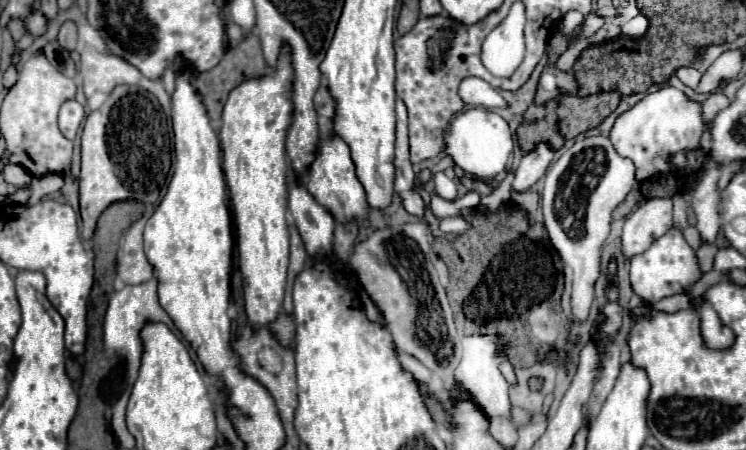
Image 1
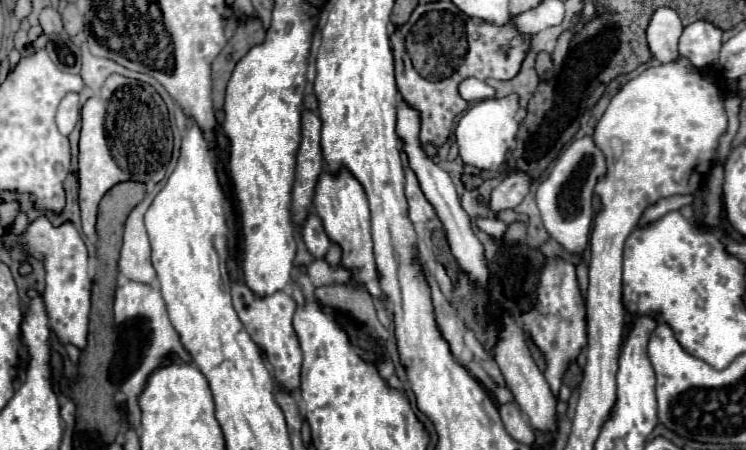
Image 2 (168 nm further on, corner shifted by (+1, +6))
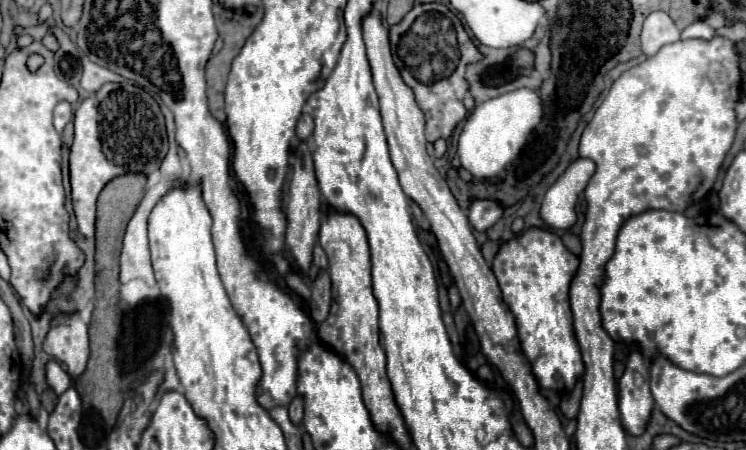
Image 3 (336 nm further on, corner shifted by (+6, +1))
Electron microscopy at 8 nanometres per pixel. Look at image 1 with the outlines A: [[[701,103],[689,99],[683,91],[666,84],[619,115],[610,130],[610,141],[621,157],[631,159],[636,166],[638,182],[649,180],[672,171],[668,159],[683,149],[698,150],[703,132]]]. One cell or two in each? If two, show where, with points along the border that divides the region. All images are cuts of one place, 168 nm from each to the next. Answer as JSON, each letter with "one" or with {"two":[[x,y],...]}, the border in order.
{"A":"one"}

